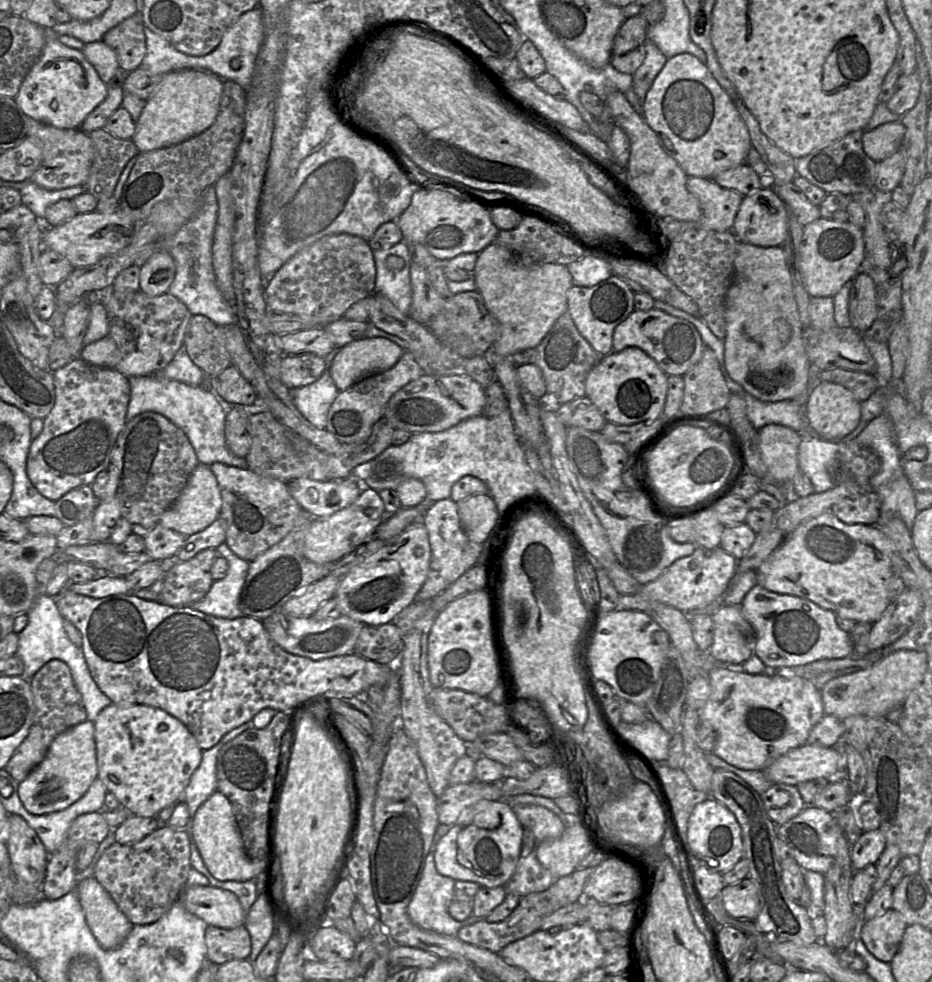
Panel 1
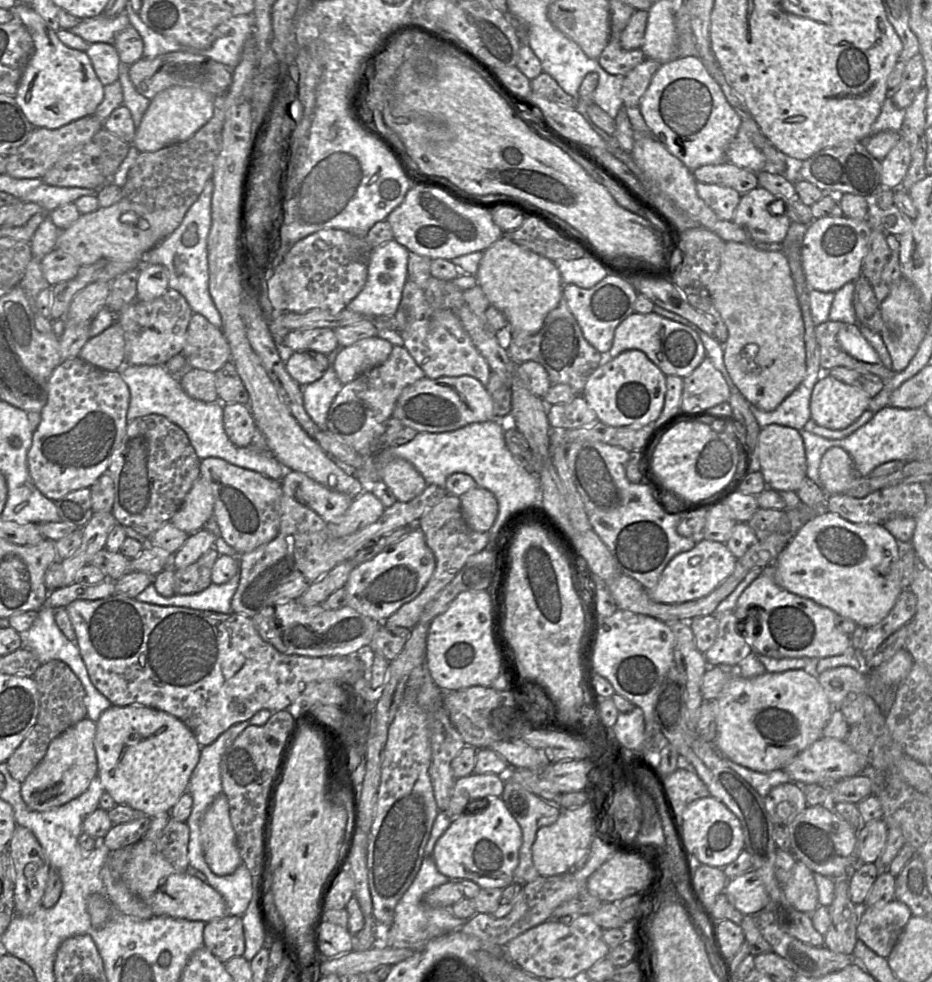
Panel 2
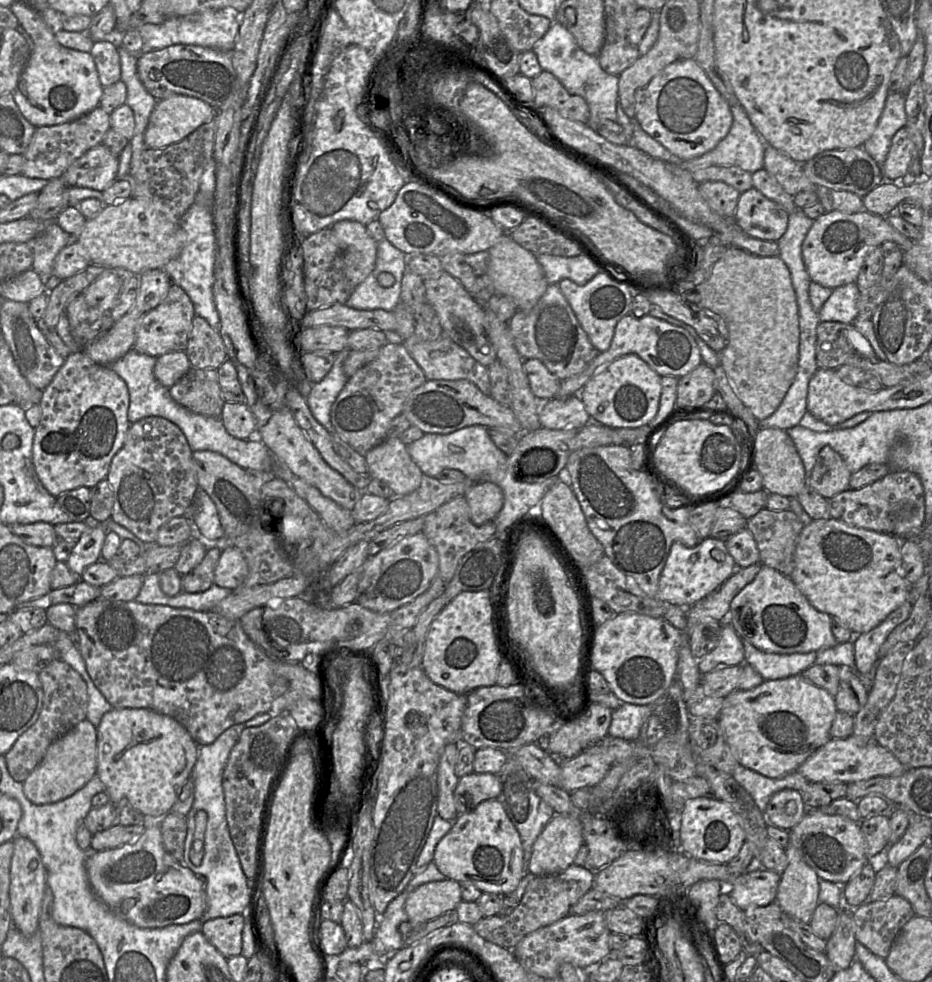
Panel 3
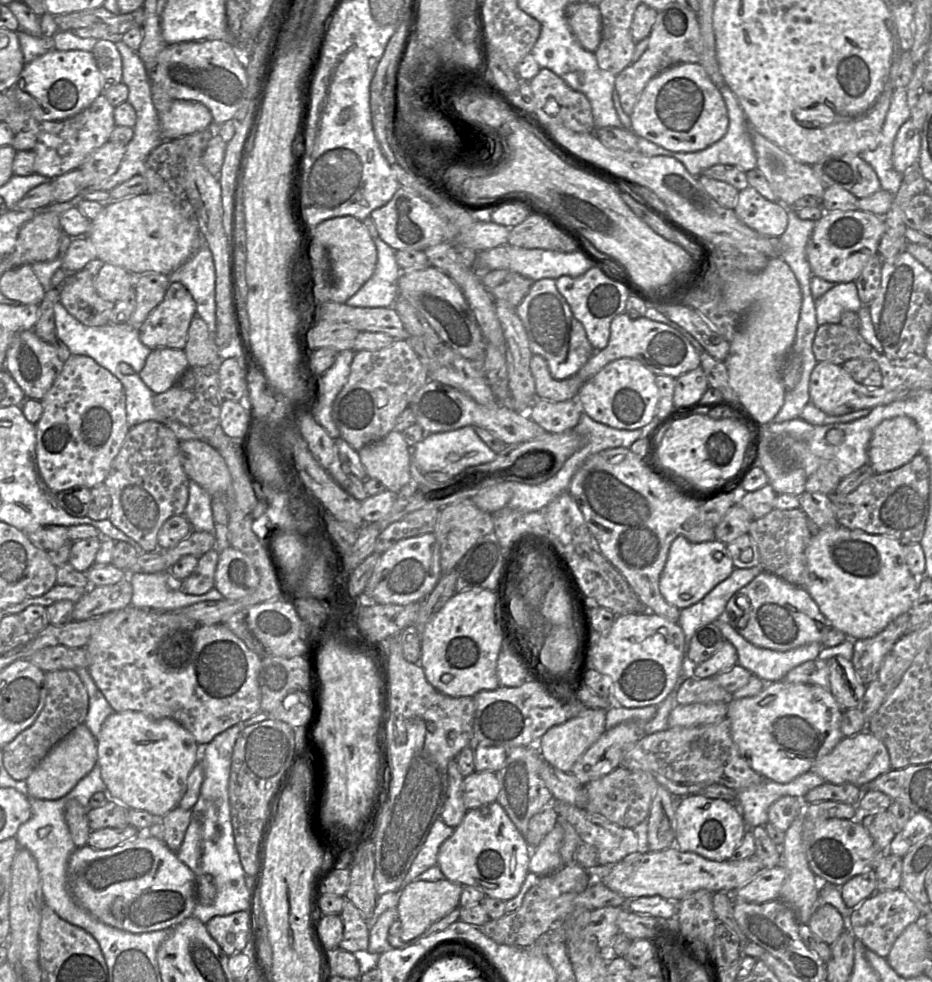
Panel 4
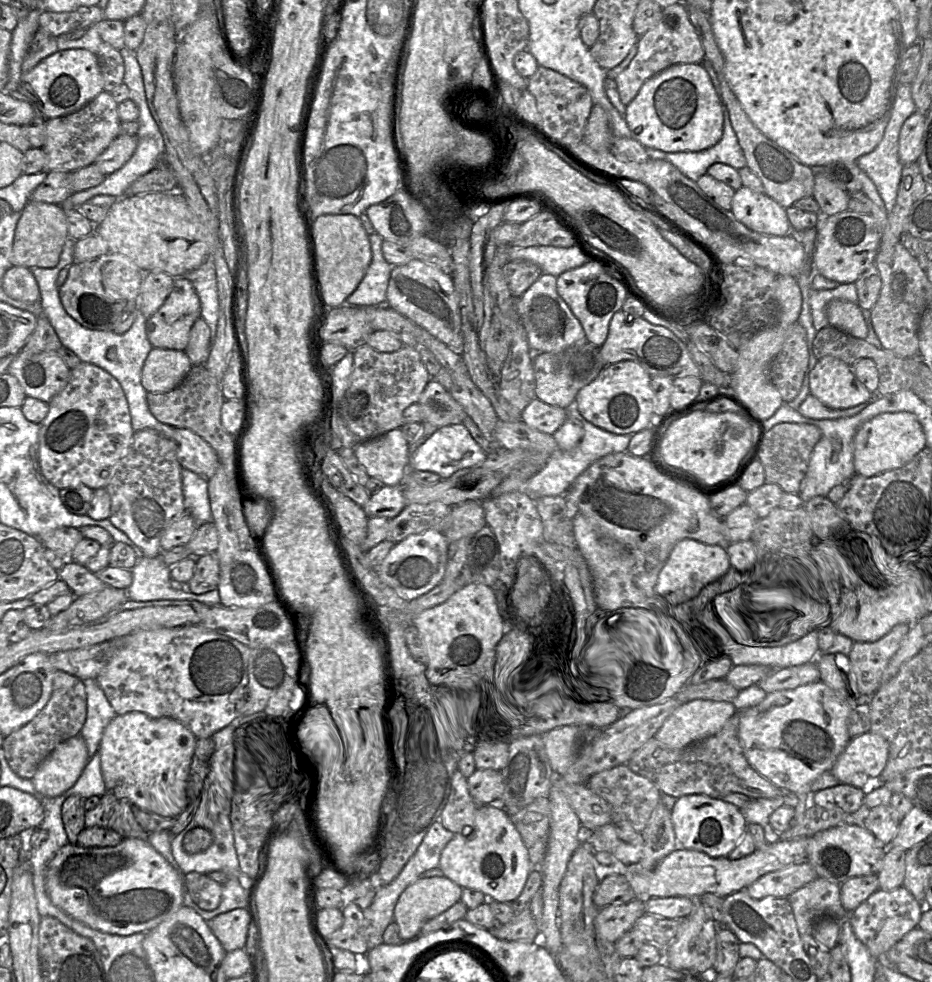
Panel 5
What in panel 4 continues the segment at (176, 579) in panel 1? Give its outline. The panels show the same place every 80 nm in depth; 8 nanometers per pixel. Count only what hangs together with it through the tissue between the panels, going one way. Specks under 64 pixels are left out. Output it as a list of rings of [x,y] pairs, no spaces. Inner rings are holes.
[[[211,549],[199,557],[194,571],[183,580],[182,590],[192,595],[203,595],[214,588],[219,555],[216,549]]]

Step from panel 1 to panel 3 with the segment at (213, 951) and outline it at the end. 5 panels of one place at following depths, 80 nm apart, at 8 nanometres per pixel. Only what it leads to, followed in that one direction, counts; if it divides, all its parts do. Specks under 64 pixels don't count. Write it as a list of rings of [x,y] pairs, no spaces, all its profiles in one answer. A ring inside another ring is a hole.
[[[244,916],[214,918],[202,924],[205,938],[226,958],[241,955]]]

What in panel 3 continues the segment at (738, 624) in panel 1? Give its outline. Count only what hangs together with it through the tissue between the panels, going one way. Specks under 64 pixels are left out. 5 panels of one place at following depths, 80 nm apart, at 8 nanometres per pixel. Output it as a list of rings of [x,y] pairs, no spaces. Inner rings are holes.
[[[724,623],[718,645],[698,661],[698,669],[704,675],[716,667],[737,666],[745,663],[742,638],[730,623]]]

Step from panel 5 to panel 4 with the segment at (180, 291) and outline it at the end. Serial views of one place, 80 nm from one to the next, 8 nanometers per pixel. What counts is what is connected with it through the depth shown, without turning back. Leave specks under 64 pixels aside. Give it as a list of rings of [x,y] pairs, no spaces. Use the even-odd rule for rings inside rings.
[[[171,282],[162,302],[139,326],[139,338],[151,350],[184,350],[188,329],[195,316],[196,303],[190,292],[180,282]]]

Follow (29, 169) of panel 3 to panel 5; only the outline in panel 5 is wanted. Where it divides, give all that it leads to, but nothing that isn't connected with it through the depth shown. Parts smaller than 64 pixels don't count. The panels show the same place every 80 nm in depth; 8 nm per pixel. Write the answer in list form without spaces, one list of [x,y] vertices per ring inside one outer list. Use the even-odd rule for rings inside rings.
[[[101,92],[80,110],[46,121],[46,140],[42,147],[47,157],[44,172],[74,172],[95,162],[110,143],[119,136],[118,105],[109,92]]]

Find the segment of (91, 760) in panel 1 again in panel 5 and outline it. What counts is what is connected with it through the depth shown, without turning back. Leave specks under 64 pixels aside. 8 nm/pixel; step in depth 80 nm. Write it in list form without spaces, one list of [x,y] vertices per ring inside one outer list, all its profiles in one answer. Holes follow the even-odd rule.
[[[76,735],[59,744],[42,762],[32,784],[44,796],[60,796],[77,782],[89,759],[85,740]]]

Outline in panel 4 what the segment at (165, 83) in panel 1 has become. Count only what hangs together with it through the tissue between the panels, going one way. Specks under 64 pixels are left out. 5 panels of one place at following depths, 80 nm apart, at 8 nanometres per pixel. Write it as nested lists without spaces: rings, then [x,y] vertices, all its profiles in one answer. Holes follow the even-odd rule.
[[[174,100],[159,120],[163,140],[178,139],[213,125],[212,114],[206,106],[182,100]]]

